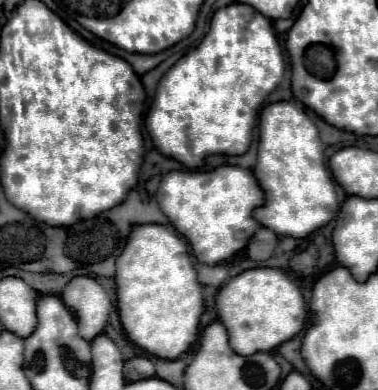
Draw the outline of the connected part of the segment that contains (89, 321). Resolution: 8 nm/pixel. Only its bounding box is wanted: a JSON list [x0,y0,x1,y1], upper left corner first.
[62,276,112,340]

